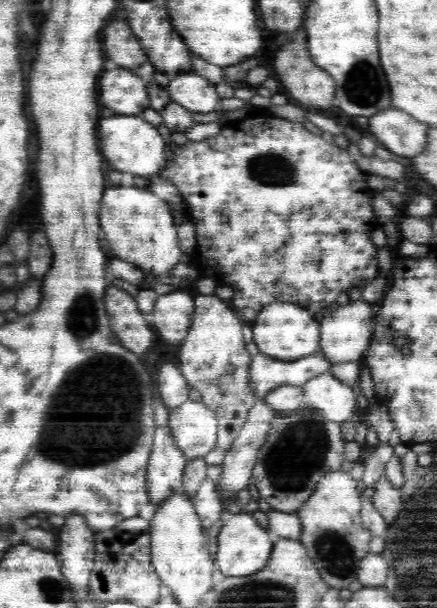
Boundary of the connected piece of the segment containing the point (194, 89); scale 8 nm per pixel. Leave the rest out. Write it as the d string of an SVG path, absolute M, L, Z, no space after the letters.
M196 71L171 78L166 89L171 100L188 112L210 113L220 106L221 98L216 93L216 84Z

